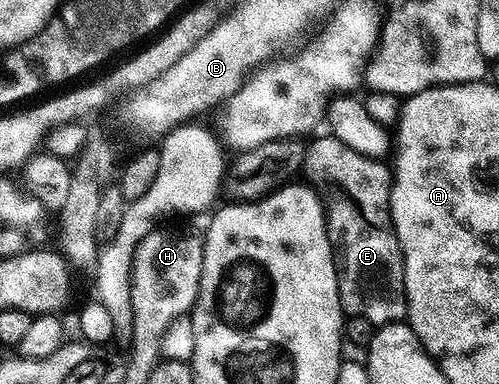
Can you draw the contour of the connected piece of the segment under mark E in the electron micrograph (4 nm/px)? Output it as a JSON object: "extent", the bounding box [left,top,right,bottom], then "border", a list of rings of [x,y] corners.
{"extent":[300,134,406,326],"border":[[[325,134],[319,140],[309,141],[306,144],[306,153],[302,158],[300,167],[301,175],[304,177],[305,183],[313,188],[318,196],[322,199],[322,207],[326,212],[326,229],[328,230],[328,238],[330,244],[334,248],[334,255],[338,266],[338,293],[340,294],[340,302],[346,316],[363,316],[368,318],[368,322],[372,322],[376,326],[383,324],[393,324],[401,321],[406,315],[406,285],[402,282],[402,250],[398,247],[398,239],[394,233],[394,224],[390,221],[390,185],[392,183],[392,172],[389,167],[382,165],[381,159],[373,156],[365,156],[356,150],[352,150],[352,146],[346,146],[344,142],[337,140],[333,134]]]}

